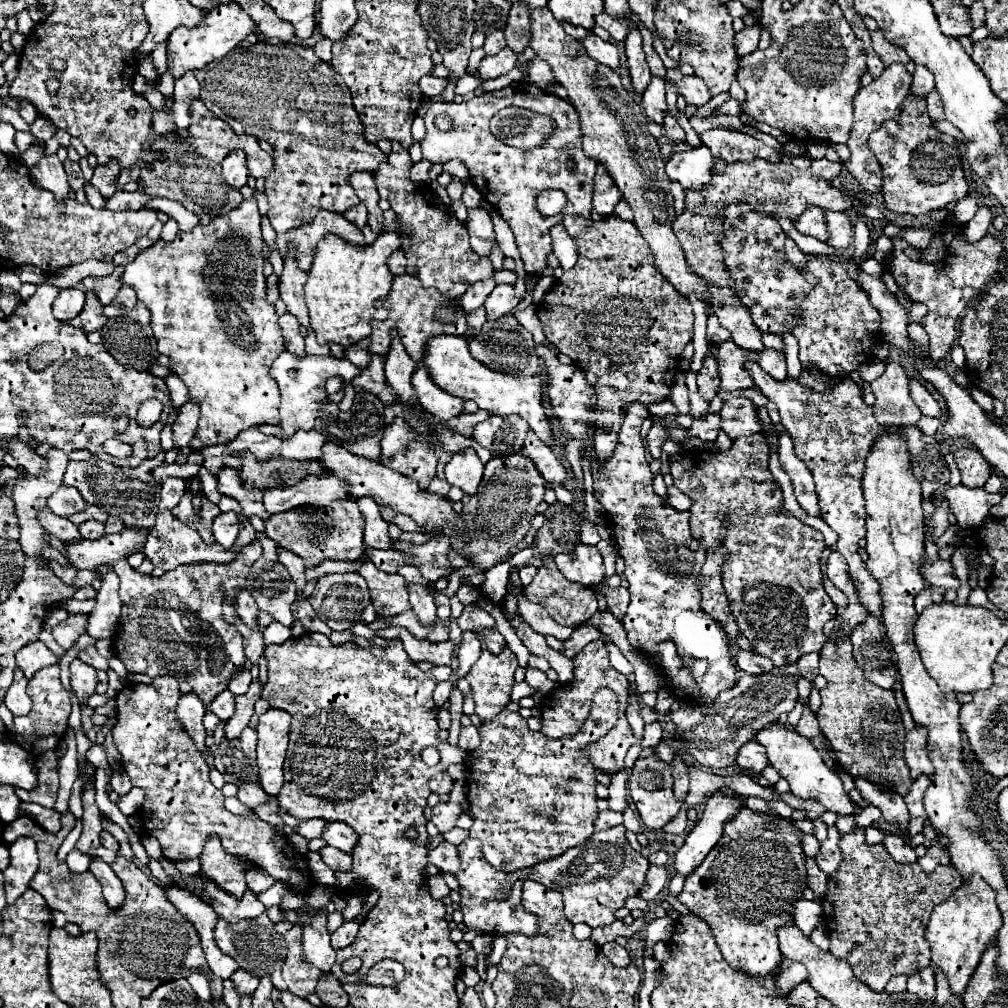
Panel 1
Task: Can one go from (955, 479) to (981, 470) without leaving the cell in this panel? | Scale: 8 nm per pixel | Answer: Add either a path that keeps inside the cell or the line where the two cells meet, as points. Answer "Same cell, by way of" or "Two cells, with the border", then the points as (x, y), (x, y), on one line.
Two cells, with the border (953, 451), (955, 456), (955, 462), (957, 462), (957, 466), (961, 471), (961, 484)

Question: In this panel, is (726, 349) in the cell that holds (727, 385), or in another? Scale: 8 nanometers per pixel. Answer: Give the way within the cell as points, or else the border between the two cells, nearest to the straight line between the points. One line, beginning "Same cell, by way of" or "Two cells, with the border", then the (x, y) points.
Same cell, by way of (728, 367)

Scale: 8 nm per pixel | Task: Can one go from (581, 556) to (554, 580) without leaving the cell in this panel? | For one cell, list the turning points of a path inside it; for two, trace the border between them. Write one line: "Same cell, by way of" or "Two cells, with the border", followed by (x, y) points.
Two cells, with the border (554, 562), (567, 580), (595, 589)

